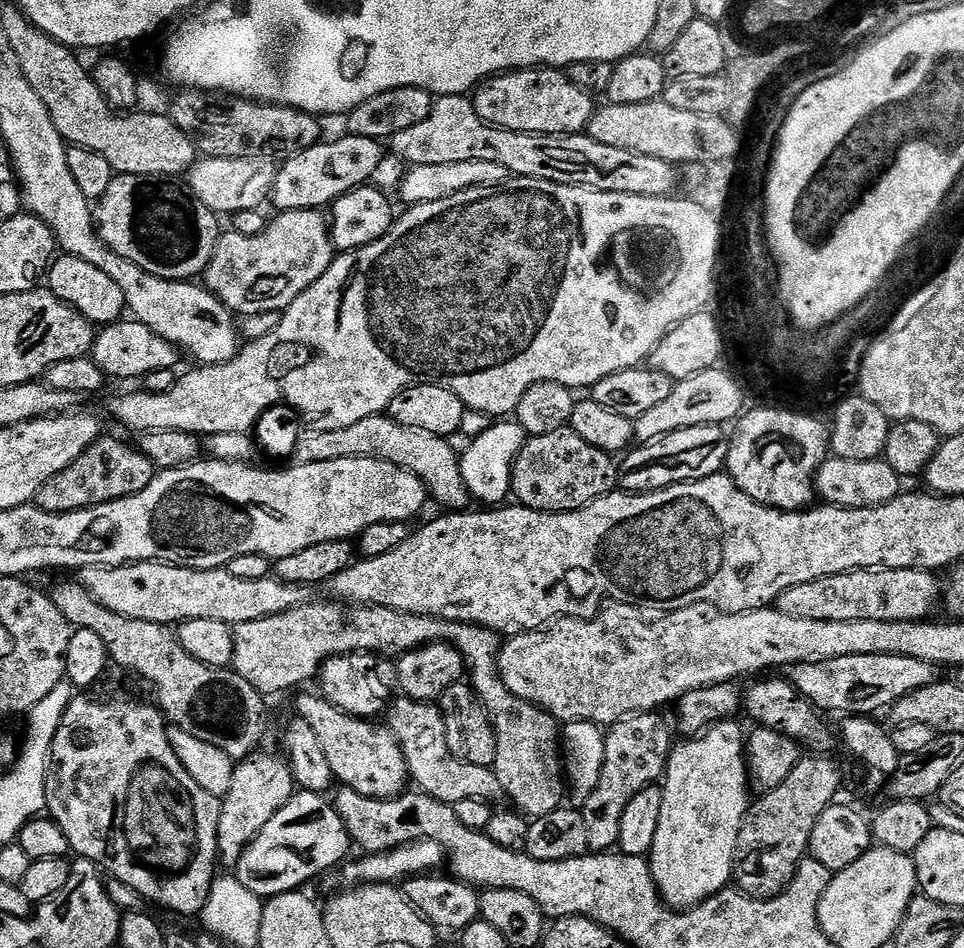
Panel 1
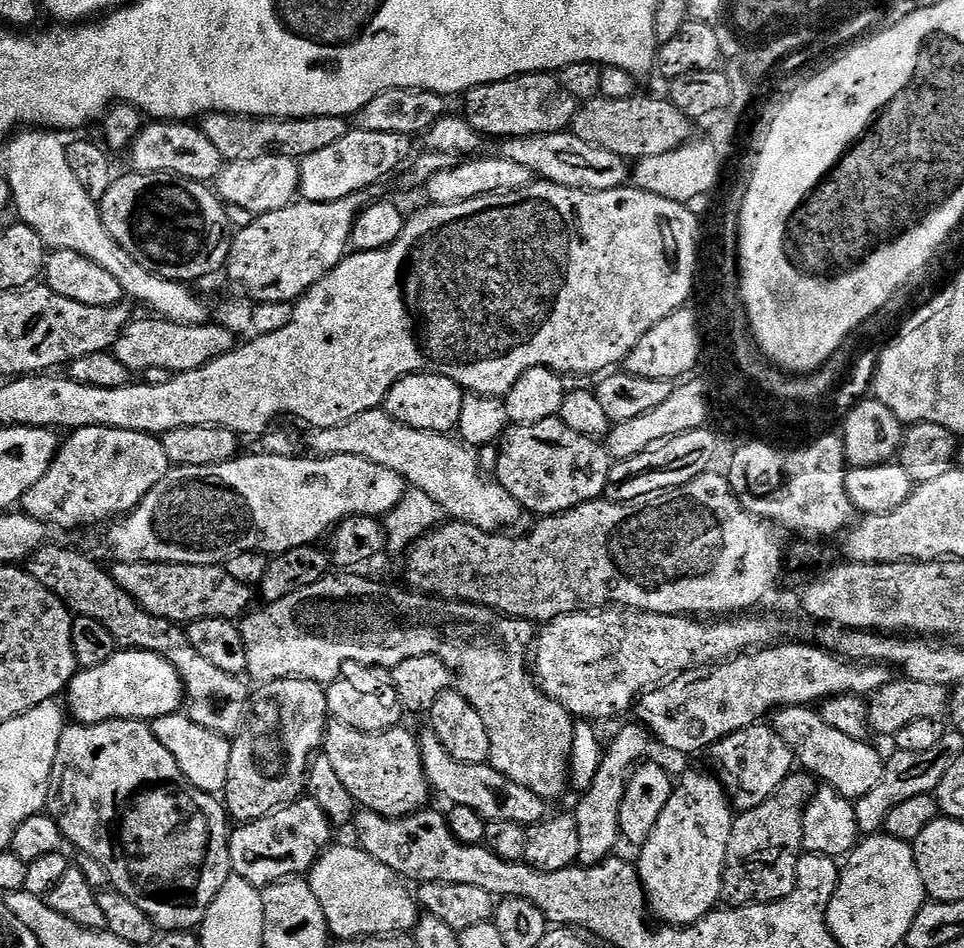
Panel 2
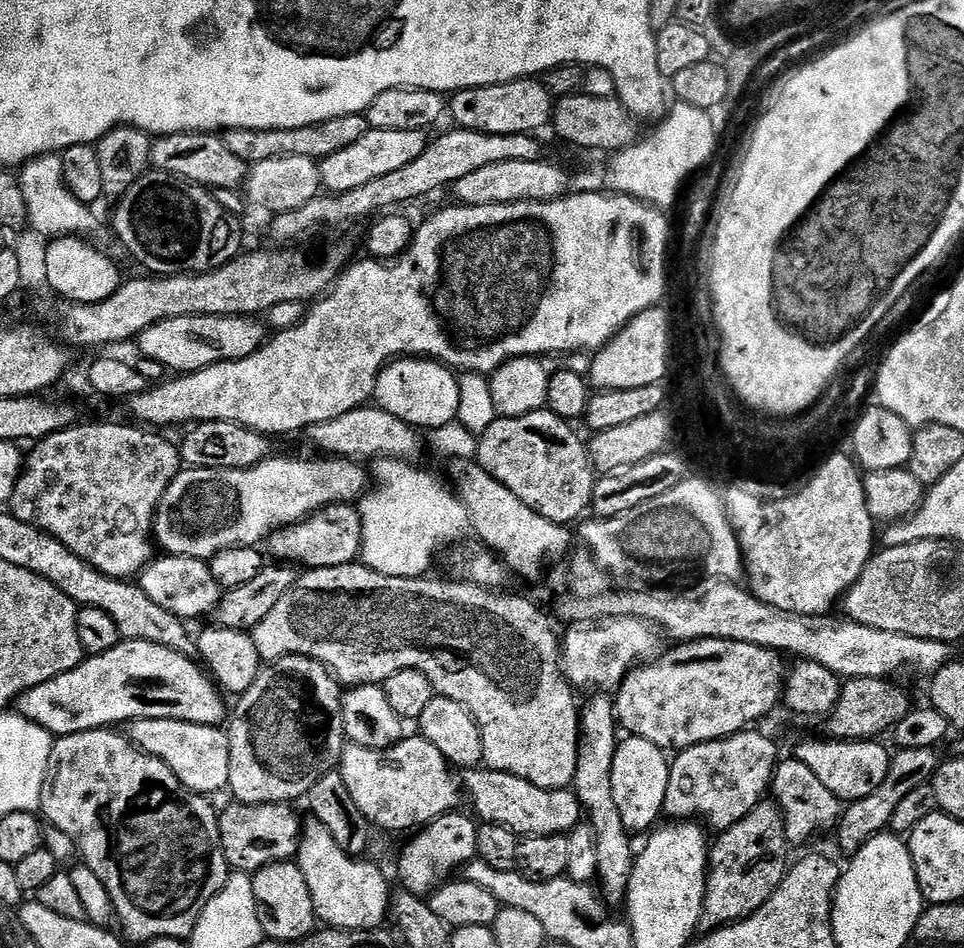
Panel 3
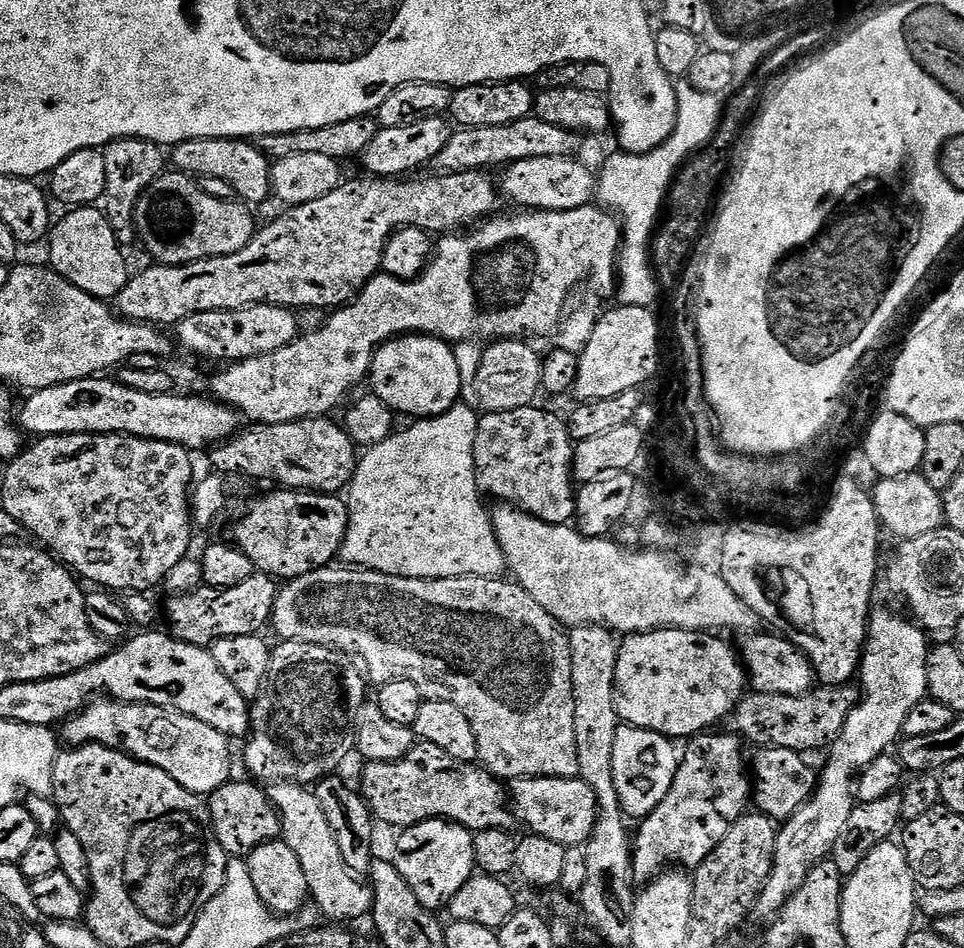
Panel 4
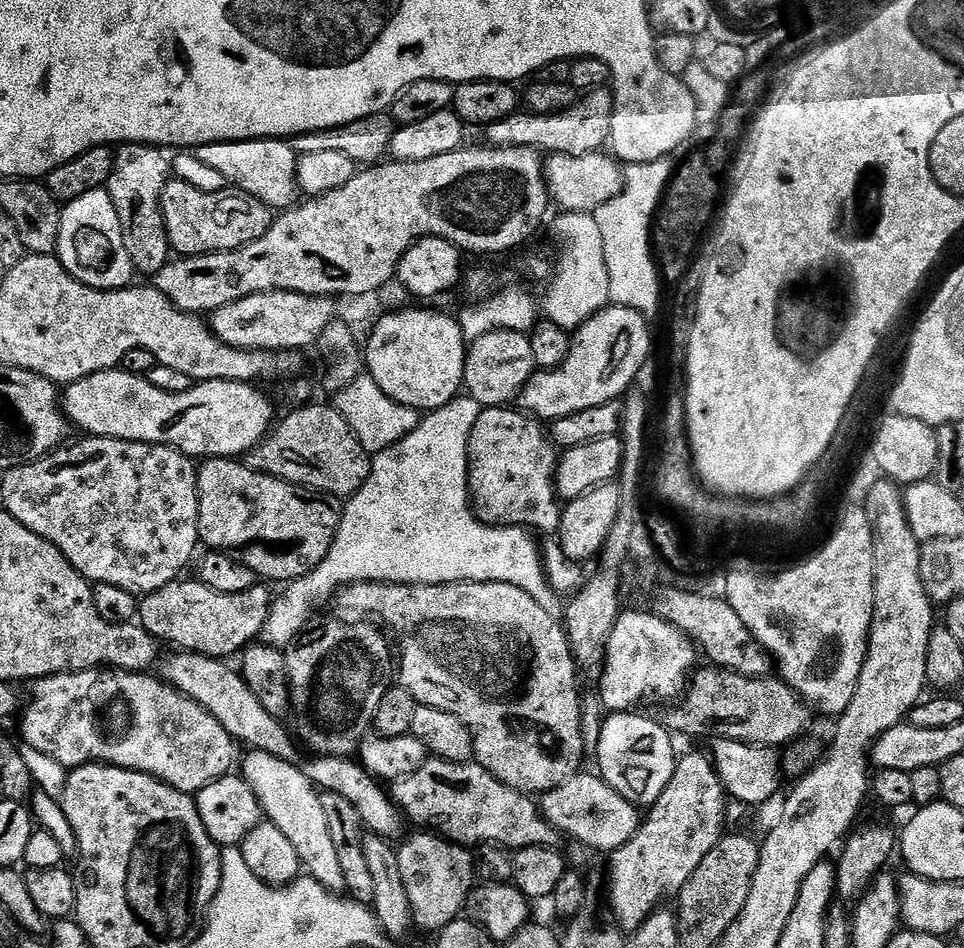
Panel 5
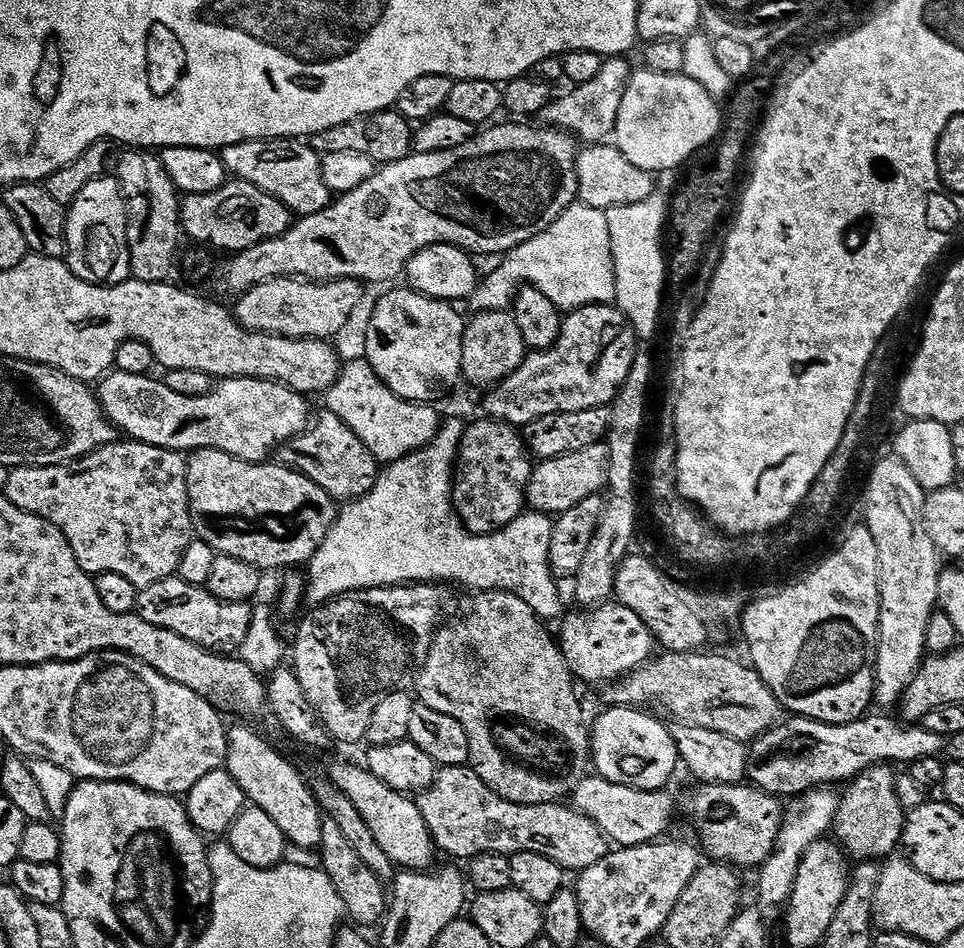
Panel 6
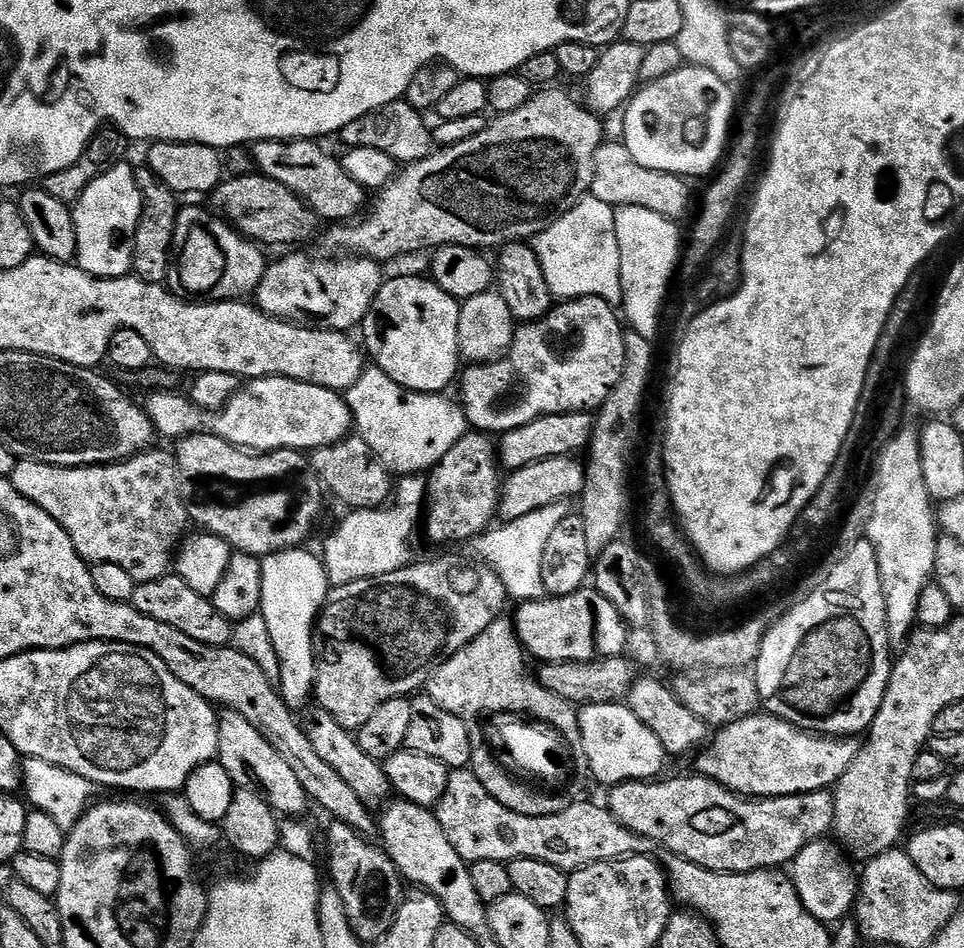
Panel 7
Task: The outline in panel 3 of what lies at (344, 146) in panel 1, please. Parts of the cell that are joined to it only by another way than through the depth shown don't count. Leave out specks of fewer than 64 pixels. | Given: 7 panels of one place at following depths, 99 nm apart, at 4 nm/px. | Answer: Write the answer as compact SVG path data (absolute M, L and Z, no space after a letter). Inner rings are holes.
M370 130L354 146L346 146L346 150L338 150L336 154L330 154L325 160L319 161L320 182L329 193L345 192L354 190L358 186L366 186L366 182L372 181L373 178L382 178L382 174L390 174L393 170L399 170L401 166L407 166L426 150L429 137L424 132L418 130Z

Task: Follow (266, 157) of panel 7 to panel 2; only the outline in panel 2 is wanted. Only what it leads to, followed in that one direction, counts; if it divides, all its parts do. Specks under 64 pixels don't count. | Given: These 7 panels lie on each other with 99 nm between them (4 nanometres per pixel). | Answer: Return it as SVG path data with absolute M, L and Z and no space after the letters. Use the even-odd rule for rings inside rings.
M148 122L132 144L131 167L137 172L169 172L187 180L215 181L226 161L218 149L206 138L203 127L192 122Z

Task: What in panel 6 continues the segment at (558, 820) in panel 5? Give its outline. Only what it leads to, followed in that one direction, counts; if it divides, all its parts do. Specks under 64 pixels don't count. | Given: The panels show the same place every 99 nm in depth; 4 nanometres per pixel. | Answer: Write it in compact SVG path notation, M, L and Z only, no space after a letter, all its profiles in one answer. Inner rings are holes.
M599 774L591 775L581 779L570 800L576 811L593 820L613 845L633 848L639 844L659 841L663 837L660 835L671 826L676 816L676 800L668 790L647 792L610 782Z

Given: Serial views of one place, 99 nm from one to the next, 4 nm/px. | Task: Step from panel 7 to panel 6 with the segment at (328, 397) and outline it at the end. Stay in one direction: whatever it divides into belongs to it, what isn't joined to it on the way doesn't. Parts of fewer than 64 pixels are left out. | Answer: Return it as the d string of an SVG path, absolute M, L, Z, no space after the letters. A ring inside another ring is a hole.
M113 371L99 381L100 405L109 420L125 437L141 440L143 444L165 448L171 452L191 454L203 448L213 448L251 464L263 464L271 457L268 456L271 452L273 455L277 451L279 445L302 434L310 423L308 404L304 401L307 399L284 384L275 384L273 380L220 380L211 392L198 398L186 398L186 394L174 394L174 390L170 390L170 386L166 386L163 379L152 379L151 375L139 376Z

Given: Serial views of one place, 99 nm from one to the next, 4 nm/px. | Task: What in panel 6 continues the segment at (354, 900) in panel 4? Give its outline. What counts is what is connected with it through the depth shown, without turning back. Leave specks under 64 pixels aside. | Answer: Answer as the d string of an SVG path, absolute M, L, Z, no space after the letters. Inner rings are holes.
M228 728L228 758L226 771L242 786L245 797L255 807L266 810L278 825L278 830L295 848L319 849L325 817L314 798L311 783L279 752L271 748L252 728Z

